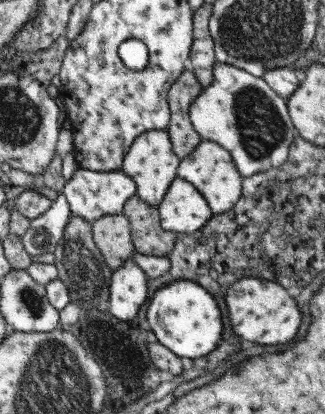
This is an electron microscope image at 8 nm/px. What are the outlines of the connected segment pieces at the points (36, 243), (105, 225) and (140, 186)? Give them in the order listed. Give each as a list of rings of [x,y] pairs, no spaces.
[[[59,194],[47,212],[30,220],[30,227],[21,237],[26,252],[30,256],[54,253],[62,243],[66,224],[73,215],[66,197]]]
[[[126,215],[100,216],[91,227],[96,246],[111,269],[120,268],[133,256],[132,227]]]
[[[148,131],[135,137],[130,150],[123,158],[121,171],[126,173],[136,184],[136,194],[151,206],[158,207],[170,184],[177,177],[180,158],[174,154],[170,136],[167,131]]]

